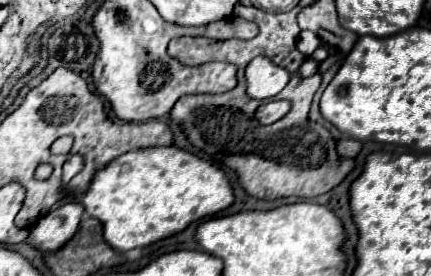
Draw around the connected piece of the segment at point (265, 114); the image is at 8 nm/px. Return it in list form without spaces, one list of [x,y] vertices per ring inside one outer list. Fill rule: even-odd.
[[[272,100],[258,106],[258,110],[254,112],[254,118],[258,120],[258,124],[274,124],[278,118],[284,118],[288,110],[290,110],[290,104],[286,100]]]

